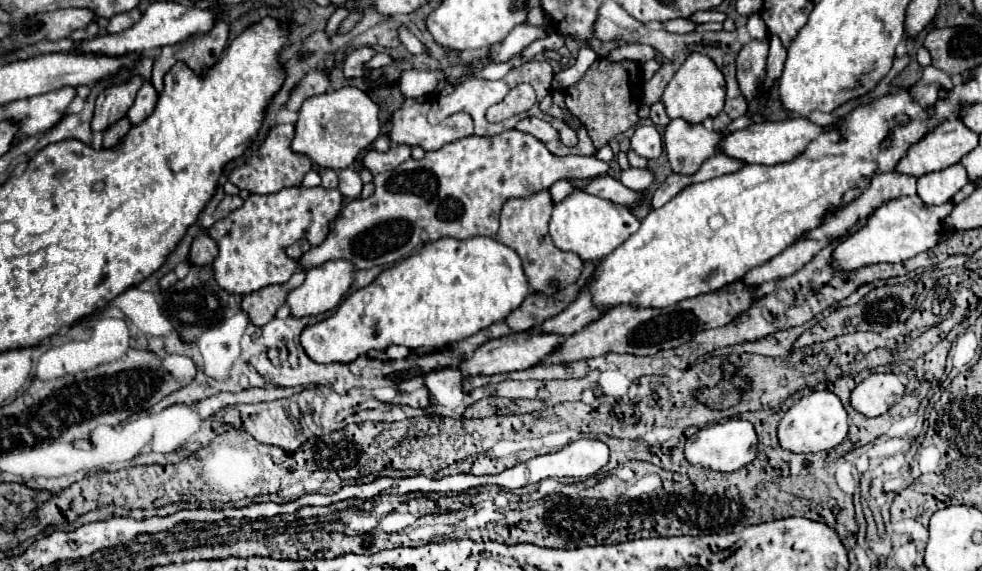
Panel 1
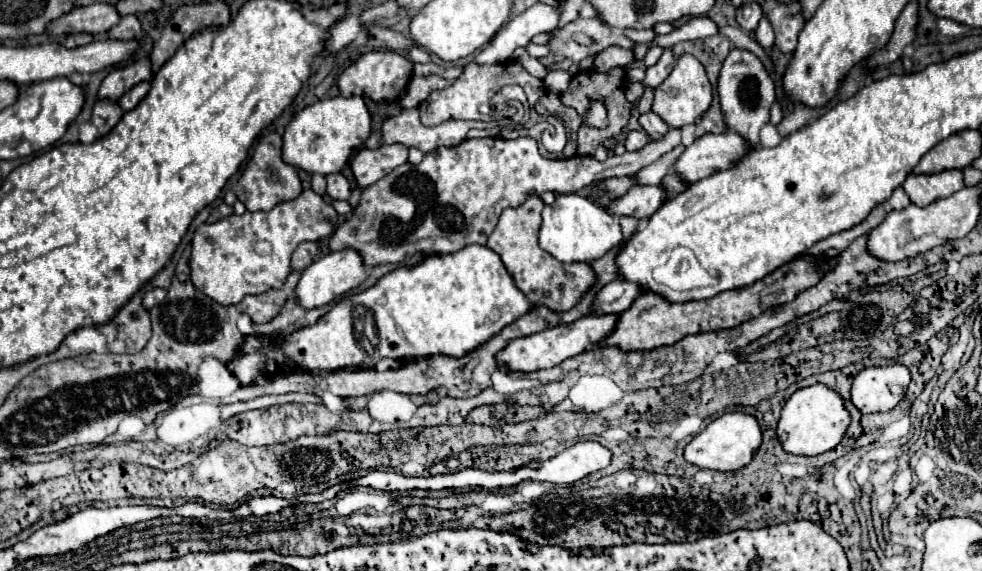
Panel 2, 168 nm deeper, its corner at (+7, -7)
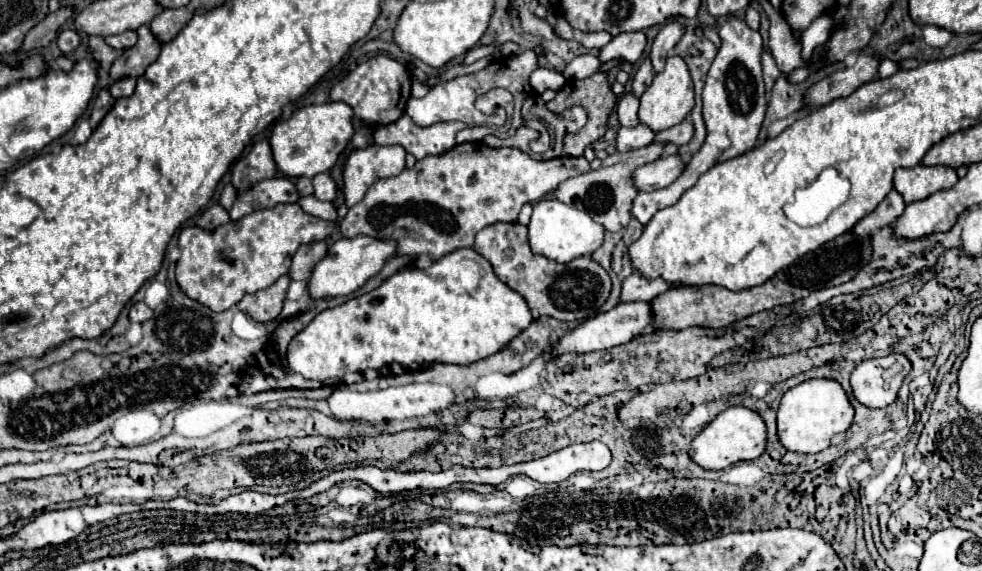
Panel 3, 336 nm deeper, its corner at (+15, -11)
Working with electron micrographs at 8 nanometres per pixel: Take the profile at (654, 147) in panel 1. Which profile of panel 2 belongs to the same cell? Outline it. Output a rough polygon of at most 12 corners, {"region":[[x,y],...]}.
{"region":[[630,131],[626,151],[638,151],[648,143],[644,131]]}

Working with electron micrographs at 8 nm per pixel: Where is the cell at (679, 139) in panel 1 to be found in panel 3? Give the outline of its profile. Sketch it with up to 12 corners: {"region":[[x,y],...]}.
{"region":[[632,93],[620,97],[616,107],[624,127],[640,125],[638,99]]}

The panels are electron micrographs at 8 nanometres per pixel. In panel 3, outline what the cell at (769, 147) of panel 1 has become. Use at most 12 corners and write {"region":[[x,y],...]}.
{"region":[[678,153],[636,169],[640,191],[668,187],[684,173]]}

